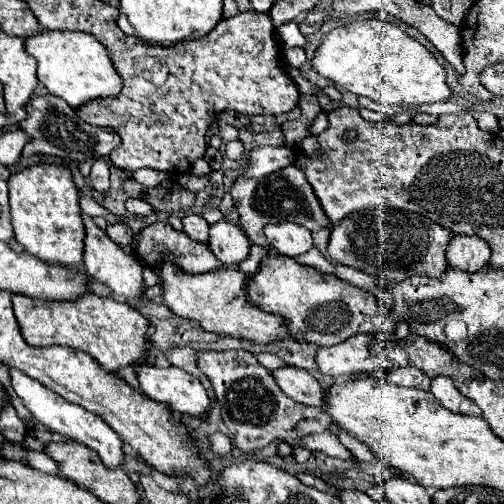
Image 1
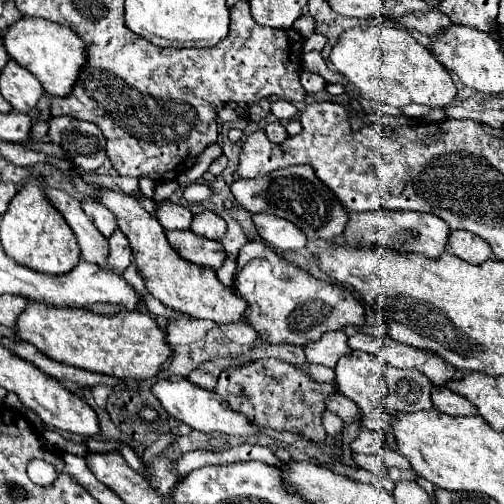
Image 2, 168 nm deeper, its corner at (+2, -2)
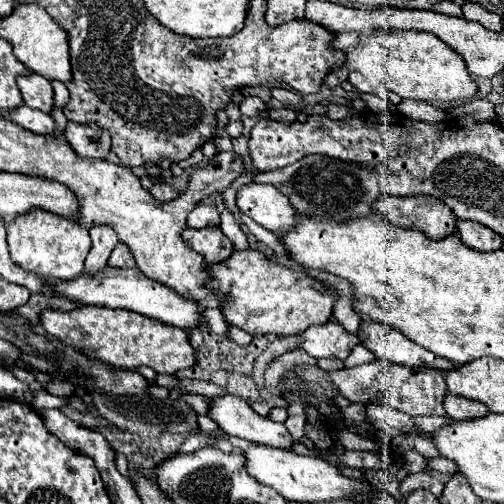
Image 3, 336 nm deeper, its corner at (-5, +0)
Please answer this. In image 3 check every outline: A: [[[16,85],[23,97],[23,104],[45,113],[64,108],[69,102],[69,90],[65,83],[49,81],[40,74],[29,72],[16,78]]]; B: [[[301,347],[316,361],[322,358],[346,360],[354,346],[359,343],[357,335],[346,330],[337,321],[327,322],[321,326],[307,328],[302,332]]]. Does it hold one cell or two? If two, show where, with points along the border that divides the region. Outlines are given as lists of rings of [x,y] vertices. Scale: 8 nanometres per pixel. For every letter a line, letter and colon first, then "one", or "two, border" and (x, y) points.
A: two, border (51, 81), (53, 95), (53, 108)
B: one

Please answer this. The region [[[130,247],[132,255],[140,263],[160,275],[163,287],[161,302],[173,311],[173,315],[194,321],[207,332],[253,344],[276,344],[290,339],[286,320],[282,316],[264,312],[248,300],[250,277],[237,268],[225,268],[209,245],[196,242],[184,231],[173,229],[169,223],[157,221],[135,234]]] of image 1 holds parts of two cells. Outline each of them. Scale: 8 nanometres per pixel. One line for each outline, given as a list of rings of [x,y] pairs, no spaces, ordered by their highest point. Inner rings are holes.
[[[161,221],[152,223],[150,226],[143,228],[138,234],[135,234],[130,247],[132,248],[132,255],[138,258],[140,263],[154,270],[166,261],[177,267],[179,271],[187,274],[204,274],[205,272],[218,270],[223,266],[223,263],[209,248],[209,245],[196,242],[189,238],[184,231],[178,232],[169,223],[164,224]]]
[[[166,261],[156,271],[163,287],[161,302],[173,311],[173,315],[194,321],[207,332],[253,344],[276,344],[290,339],[286,320],[282,316],[264,312],[248,300],[247,284],[250,277],[241,270],[222,266],[204,274],[187,274]]]

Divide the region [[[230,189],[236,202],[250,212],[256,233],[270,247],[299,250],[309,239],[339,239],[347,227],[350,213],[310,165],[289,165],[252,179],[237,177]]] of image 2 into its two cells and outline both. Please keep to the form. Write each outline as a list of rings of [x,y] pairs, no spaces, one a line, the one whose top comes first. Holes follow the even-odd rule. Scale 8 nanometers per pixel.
[[[289,165],[286,168],[279,168],[266,176],[258,176],[252,179],[243,179],[237,177],[230,185],[230,191],[236,202],[243,206],[245,211],[250,213],[268,213],[293,222],[298,225],[300,230],[304,232],[308,239],[339,239],[343,237],[347,221],[349,220],[349,212],[345,206],[341,205],[337,197],[334,197],[333,191],[319,180],[314,168],[310,165]]]
[[[250,213],[256,233],[265,244],[281,250],[299,250],[308,243],[308,237],[298,225],[268,213]]]

